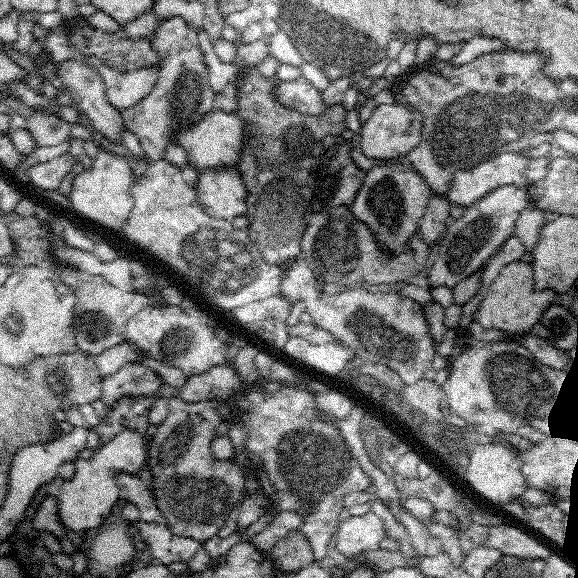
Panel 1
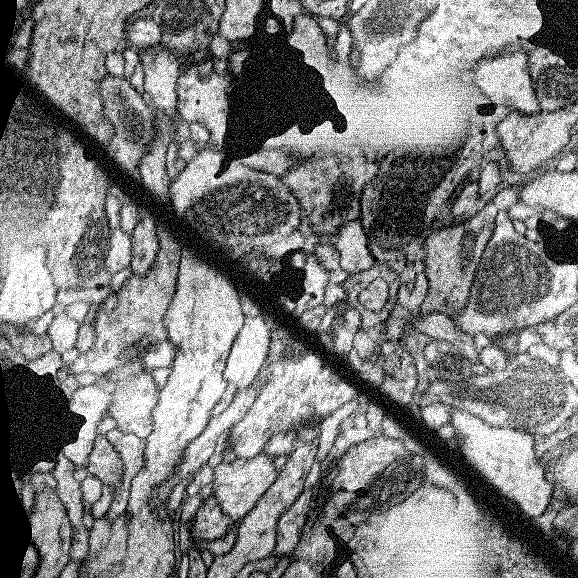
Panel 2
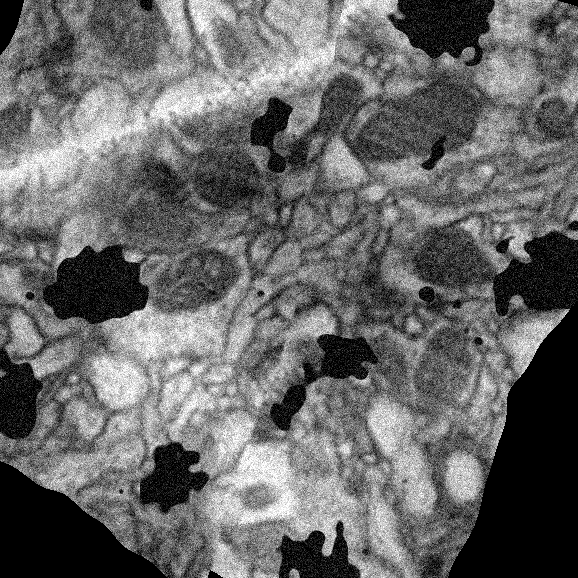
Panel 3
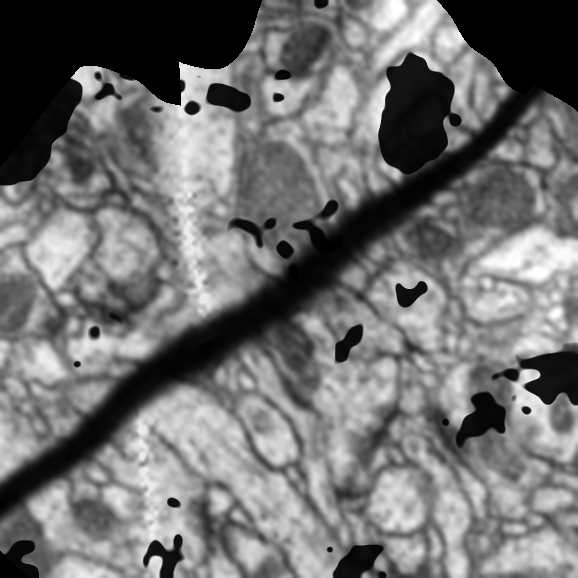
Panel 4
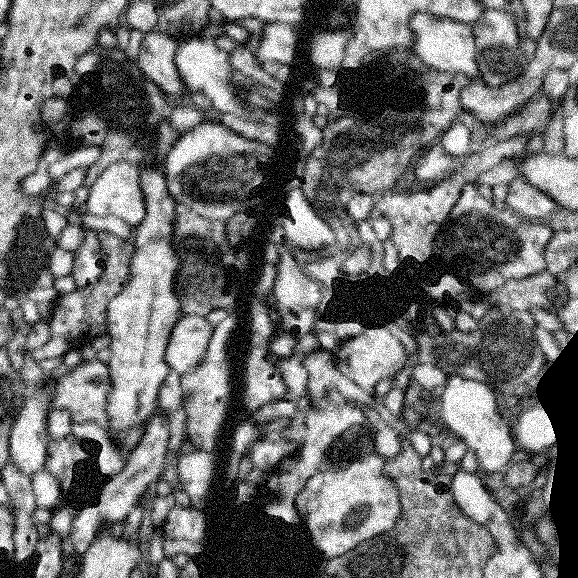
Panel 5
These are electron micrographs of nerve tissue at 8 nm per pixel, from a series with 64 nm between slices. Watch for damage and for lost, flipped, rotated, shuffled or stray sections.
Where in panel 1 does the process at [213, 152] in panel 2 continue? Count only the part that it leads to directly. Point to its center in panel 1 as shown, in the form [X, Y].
[392, 198]

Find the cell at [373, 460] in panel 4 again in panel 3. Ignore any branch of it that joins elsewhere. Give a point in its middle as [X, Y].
[172, 365]

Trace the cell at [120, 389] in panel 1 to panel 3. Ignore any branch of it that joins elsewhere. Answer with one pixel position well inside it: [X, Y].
[317, 391]

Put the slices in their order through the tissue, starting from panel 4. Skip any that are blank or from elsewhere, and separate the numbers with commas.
4, 2, 5, 3, 1

